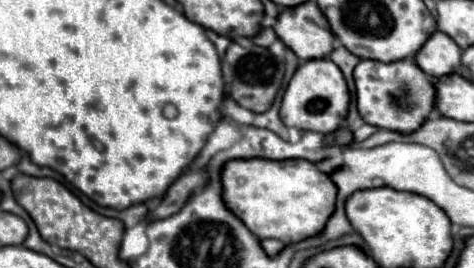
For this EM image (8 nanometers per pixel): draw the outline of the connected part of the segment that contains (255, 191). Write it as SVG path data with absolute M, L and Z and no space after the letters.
M303 159L291 161L231 161L223 169L223 199L227 207L255 233L259 239L279 239L283 243L297 243L321 233L335 211L337 185L329 173L317 169L315 163Z

